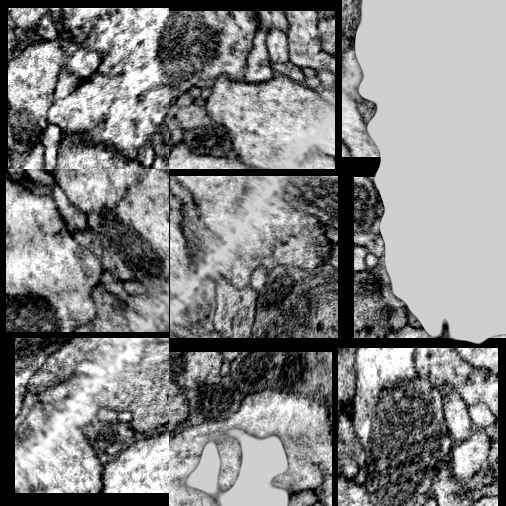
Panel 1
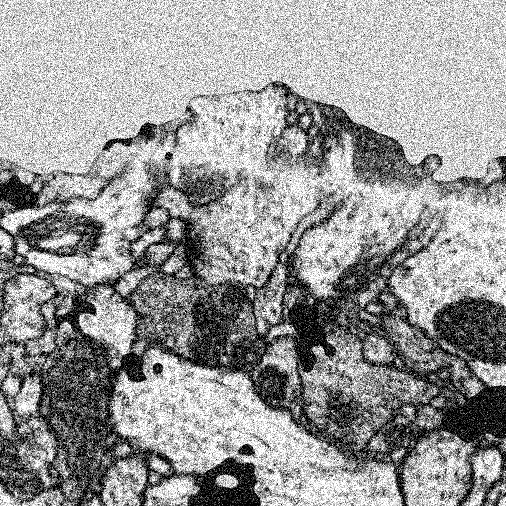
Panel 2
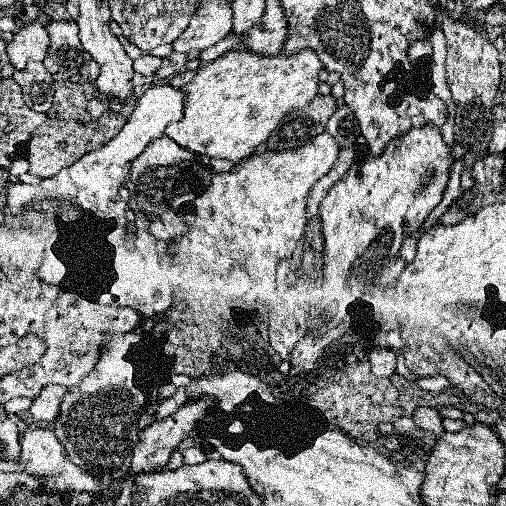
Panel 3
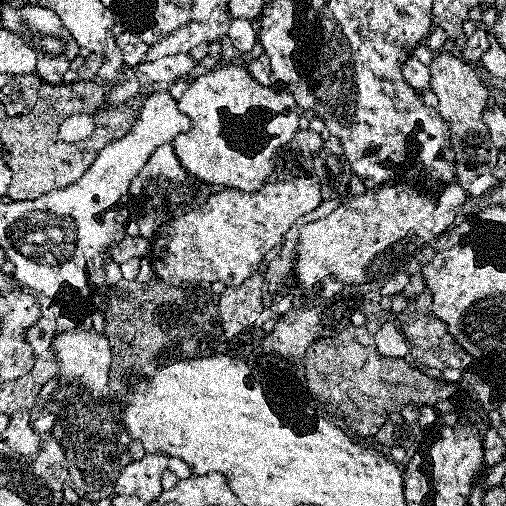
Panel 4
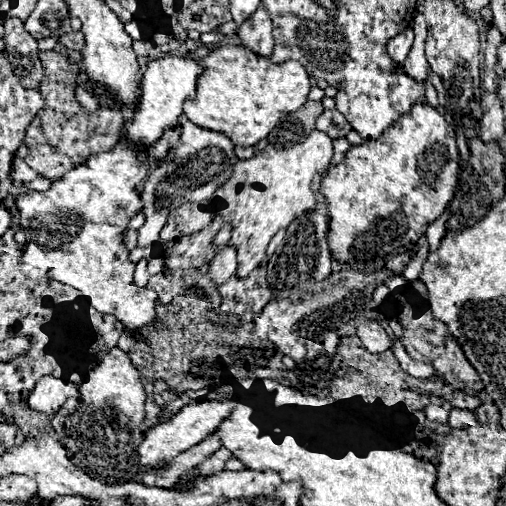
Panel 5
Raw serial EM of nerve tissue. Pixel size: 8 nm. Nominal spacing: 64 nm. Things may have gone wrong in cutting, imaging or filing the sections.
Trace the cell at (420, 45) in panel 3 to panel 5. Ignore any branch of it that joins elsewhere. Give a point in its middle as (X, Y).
(400, 47)

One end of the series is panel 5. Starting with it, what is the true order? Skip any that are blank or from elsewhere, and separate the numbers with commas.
5, 3, 1, 4, 2

